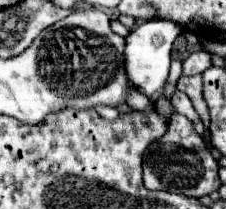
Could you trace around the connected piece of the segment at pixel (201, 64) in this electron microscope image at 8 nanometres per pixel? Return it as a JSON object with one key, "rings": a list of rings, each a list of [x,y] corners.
{"rings":[[[200,50],[200,52],[192,52],[184,64],[182,64],[182,70],[184,70],[184,76],[194,76],[194,74],[202,74],[206,68],[210,68],[210,54]]]}

